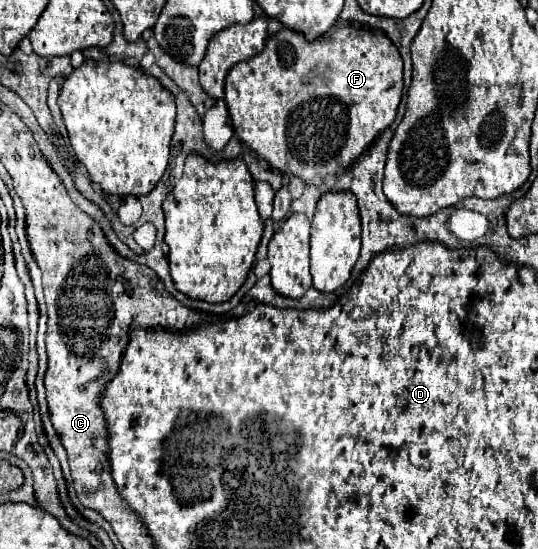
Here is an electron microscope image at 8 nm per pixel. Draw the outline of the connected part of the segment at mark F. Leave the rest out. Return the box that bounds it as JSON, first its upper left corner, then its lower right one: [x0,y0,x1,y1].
[224,26,402,184]

